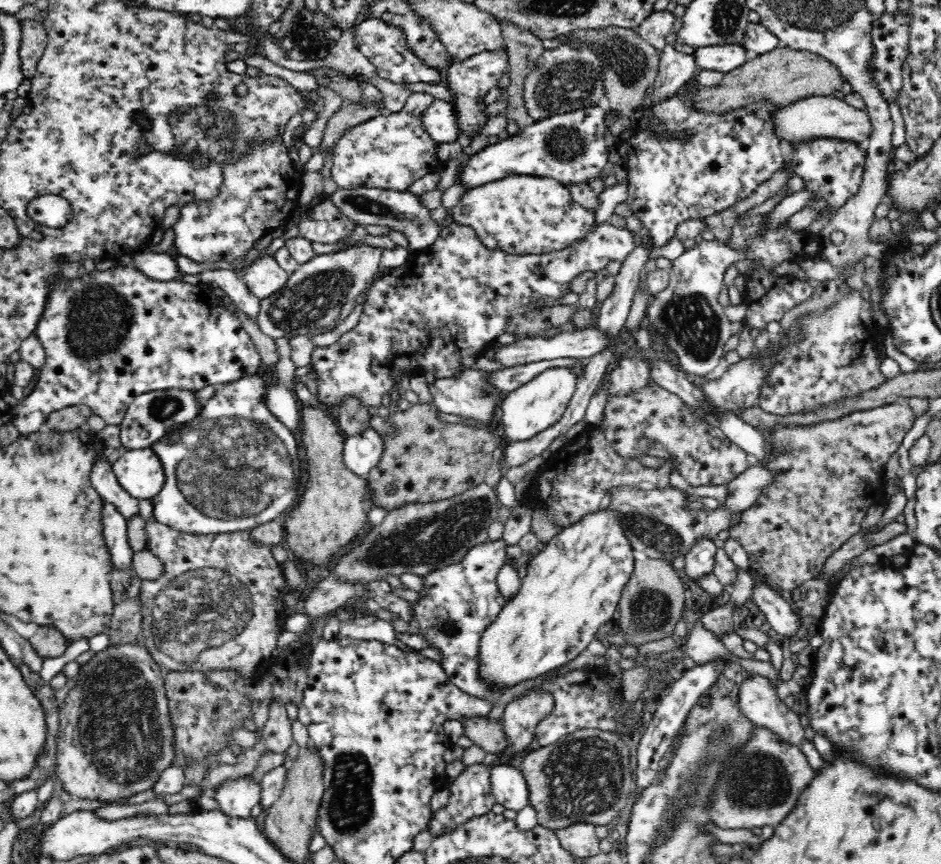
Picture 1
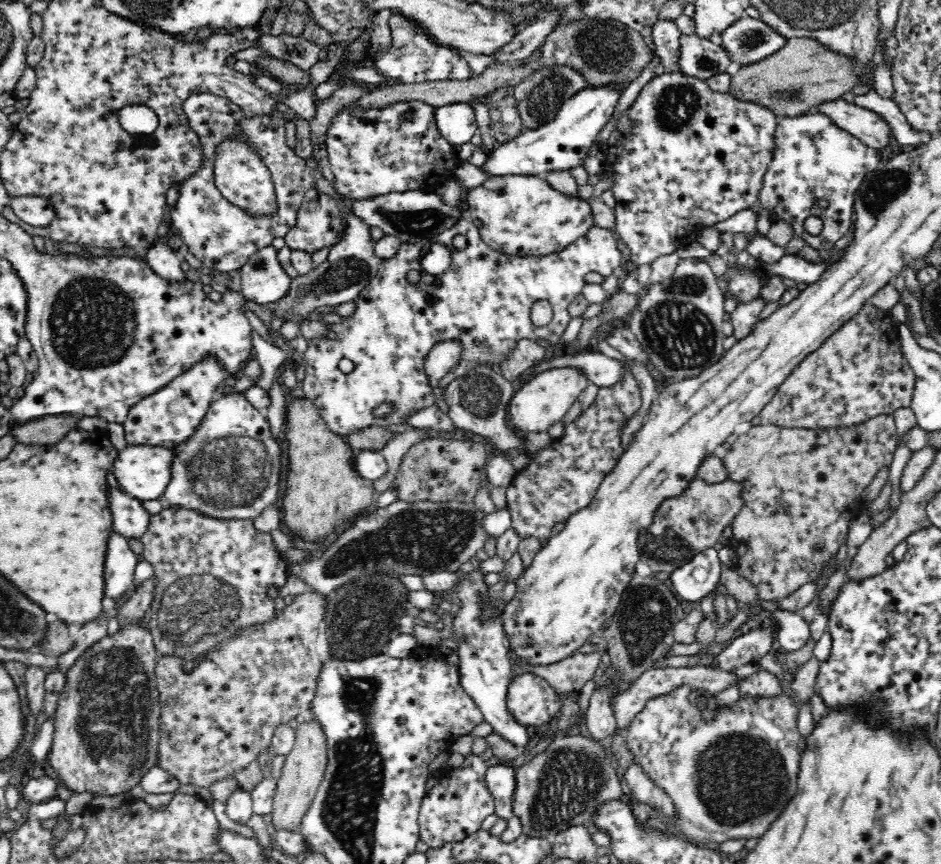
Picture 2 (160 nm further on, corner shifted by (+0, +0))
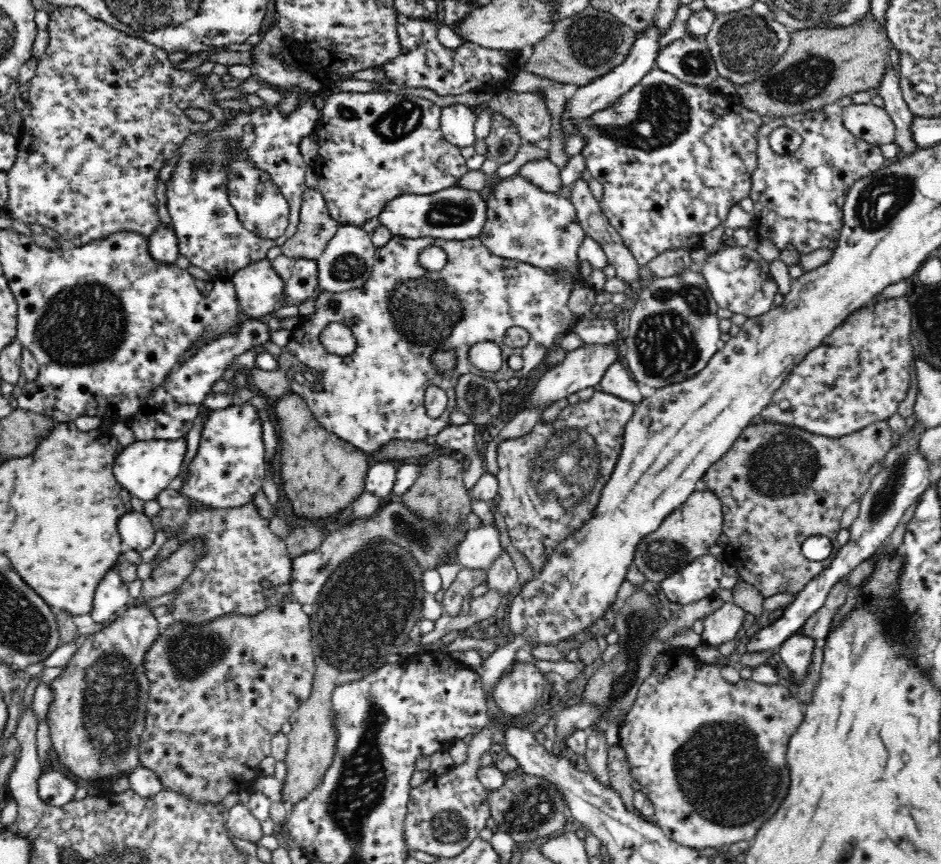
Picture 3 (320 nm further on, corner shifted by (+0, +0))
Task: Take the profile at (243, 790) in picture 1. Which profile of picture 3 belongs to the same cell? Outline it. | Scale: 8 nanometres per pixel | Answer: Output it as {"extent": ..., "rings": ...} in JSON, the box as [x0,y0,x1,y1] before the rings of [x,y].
{"extent":[227,805,264,844],"rings":[[[235,805],[227,816],[227,828],[236,839],[257,844],[264,836],[260,820],[248,809],[247,805]]]}

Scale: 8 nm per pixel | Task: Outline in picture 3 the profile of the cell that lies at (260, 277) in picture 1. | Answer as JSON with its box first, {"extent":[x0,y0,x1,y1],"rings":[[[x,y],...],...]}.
{"extent":[230,259,285,319],"rings":[[[260,259],[230,278],[238,297],[238,309],[246,317],[265,319],[277,308],[285,282],[268,259]]]}

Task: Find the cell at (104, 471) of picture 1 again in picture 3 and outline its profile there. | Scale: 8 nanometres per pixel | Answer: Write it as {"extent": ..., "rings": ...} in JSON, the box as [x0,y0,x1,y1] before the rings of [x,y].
{"extent":[118,511,157,554],"rings":[[[128,511],[118,521],[118,530],[123,540],[124,550],[136,551],[139,554],[154,544],[157,529],[153,521],[143,513]]]}

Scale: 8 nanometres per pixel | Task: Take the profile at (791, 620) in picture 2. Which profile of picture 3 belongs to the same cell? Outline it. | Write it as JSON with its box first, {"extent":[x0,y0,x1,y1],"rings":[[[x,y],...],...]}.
{"extent":[778,633,814,687],"rings":[[[796,633],[778,647],[778,653],[788,669],[789,676],[792,676],[794,684],[799,687],[804,683],[808,674],[814,645],[814,639]]]}

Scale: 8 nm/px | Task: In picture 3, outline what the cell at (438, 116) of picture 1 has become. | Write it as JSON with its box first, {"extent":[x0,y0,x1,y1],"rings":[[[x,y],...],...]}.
{"extent":[440,104,476,148],"rings":[[[462,104],[443,108],[440,126],[446,140],[460,148],[473,146],[476,116],[476,109]]]}

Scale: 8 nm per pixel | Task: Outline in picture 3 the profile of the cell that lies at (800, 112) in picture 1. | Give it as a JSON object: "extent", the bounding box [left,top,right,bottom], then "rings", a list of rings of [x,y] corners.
{"extent":[836,103,895,147],"rings":[[[852,103],[848,108],[836,110],[844,122],[844,127],[856,138],[878,147],[894,142],[895,126],[885,109],[872,103]]]}

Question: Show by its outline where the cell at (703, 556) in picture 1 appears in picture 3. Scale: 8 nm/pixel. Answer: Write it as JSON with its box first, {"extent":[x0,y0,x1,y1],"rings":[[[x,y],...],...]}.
{"extent":[660,553,722,606],"rings":[[[707,553],[665,578],[660,589],[670,603],[686,606],[716,595],[721,577],[722,561]]]}

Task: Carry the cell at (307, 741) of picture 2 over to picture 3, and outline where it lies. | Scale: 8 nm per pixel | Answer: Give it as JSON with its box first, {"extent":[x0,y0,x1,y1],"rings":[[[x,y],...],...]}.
{"extent":[281,540,426,807],"rings":[[[378,540],[368,544],[354,557],[349,557],[328,578],[321,594],[314,602],[310,629],[312,634],[312,650],[314,653],[313,688],[310,697],[298,709],[296,723],[291,725],[287,737],[289,745],[284,760],[287,766],[286,777],[283,781],[281,799],[290,807],[298,800],[306,798],[316,786],[320,784],[328,767],[332,764],[336,754],[337,726],[335,725],[335,710],[332,703],[334,690],[344,683],[355,683],[369,674],[376,672],[387,662],[393,661],[400,654],[400,650],[410,639],[410,632],[414,626],[423,620],[422,609],[426,598],[426,589],[422,583],[425,568],[418,565],[414,555],[409,550],[401,548],[389,540]]]}

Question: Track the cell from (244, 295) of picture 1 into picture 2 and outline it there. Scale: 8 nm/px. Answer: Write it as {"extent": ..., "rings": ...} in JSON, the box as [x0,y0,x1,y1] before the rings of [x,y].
{"extent":[252,331,289,393],"rings":[[[255,331],[252,338],[253,349],[256,350],[255,361],[258,361],[261,370],[256,384],[268,393],[272,384],[276,381],[276,370],[288,358],[289,354],[282,344],[272,343],[260,337]]]}

